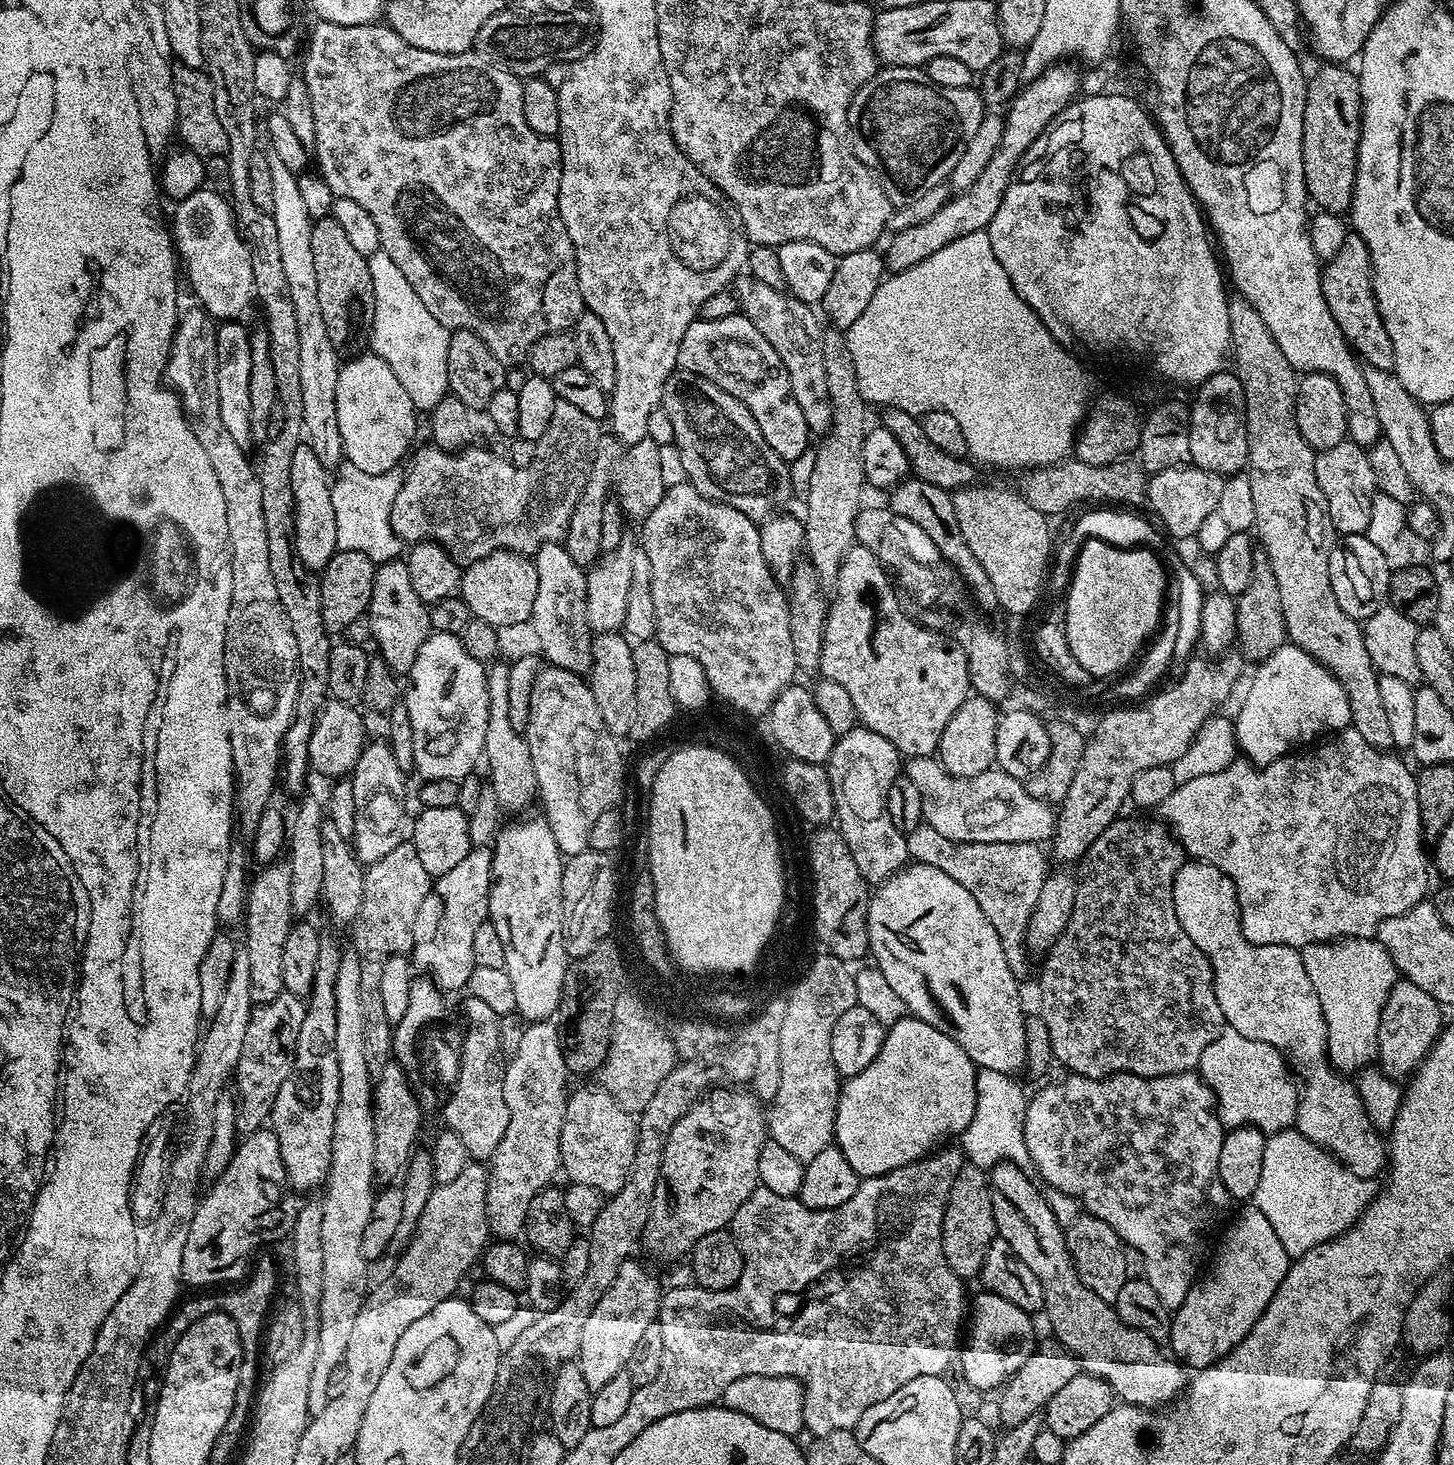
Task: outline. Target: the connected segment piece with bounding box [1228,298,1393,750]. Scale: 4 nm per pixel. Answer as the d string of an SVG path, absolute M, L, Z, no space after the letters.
M1243 298L1229 299L1230 334L1232 335L1231 359L1236 359L1234 371L1238 382L1242 382L1244 395L1244 413L1248 431L1248 462L1246 474L1250 478L1250 494L1254 498L1254 536L1259 547L1268 555L1270 570L1278 582L1278 594L1282 597L1282 618L1286 622L1287 639L1298 645L1306 654L1310 654L1323 668L1330 670L1334 678L1346 690L1352 715L1351 727L1366 738L1372 746L1381 750L1393 747L1390 738L1390 722L1386 718L1386 706L1382 703L1382 693L1378 691L1379 675L1376 667L1366 654L1364 629L1334 598L1334 589L1330 586L1330 550L1334 543L1334 529L1322 494L1318 478L1314 478L1316 449L1311 448L1302 438L1296 421L1296 390L1298 373L1286 362L1286 354L1278 350L1278 342L1266 330L1262 314L1254 310Z

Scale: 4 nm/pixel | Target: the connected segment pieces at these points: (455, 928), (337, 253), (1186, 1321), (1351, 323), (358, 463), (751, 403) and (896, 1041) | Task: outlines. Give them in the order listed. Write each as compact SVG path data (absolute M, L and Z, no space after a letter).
M473 847L446 874L435 877L434 896L440 899L440 917L436 929L425 944L417 943L411 949L410 959L421 973L427 974L432 983L445 993L451 994L467 985L470 974L475 970L474 934L478 926L488 919L488 899L492 885L492 848Z
M333 215L319 217L312 225L310 246L314 250L314 274L318 274L318 303L322 305L322 319L326 322L328 337L337 346L360 344L369 339L374 322L374 287L370 280L368 257L354 250L349 237Z
M1244 1206L1228 1228L1212 1269L1205 1271L1186 1294L1182 1306L1171 1313L1171 1355L1192 1370L1217 1364L1262 1318L1270 1298L1286 1278L1290 1257L1266 1214L1255 1206Z
M1350 234L1342 244L1338 254L1330 258L1320 273L1322 294L1338 330L1348 340L1348 345L1367 367L1391 372L1394 369L1394 342L1386 334L1386 326L1376 305L1376 295L1372 289L1372 259L1368 257L1368 247L1362 238Z
M372 352L341 365L335 391L335 410L338 412L345 459L363 473L393 471L416 434L418 414L412 400L390 366Z
M742 314L730 318L701 320L697 318L682 334L682 346L678 346L678 365L685 372L714 382L726 394L738 398L746 410L758 422L762 438L770 442L770 450L783 460L805 459L810 433L806 426L806 417L802 415L802 406L792 396L790 374L778 358L774 346L762 338L758 326Z
M911 1014L905 1015L903 1020L894 1021L885 1031L878 1058L874 1058L866 1070L843 1081L836 1103L835 1147L846 1154L846 1162L854 1166L861 1178L886 1174L924 1159L937 1146L943 1145L951 1132L963 1132L970 1122L976 1105L977 1071L975 1062L968 1057L966 1050L962 1050L962 1046L958 1046L958 1042L954 1042L952 1036Z

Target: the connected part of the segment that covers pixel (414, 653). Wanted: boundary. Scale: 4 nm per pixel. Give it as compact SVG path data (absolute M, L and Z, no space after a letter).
M403 559L387 560L377 567L374 574L374 590L368 603L366 616L372 640L376 644L378 656L395 674L407 674L418 658L422 642L433 633L429 605L418 598L414 585L410 582L407 563Z

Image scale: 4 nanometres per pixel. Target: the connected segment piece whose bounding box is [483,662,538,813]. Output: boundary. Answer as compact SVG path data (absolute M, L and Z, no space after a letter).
M496 662L486 672L486 694L488 695L488 717L486 718L486 742L483 759L488 760L488 778L498 806L505 812L520 812L537 799L534 758L530 758L530 746L524 740L521 729L510 723L510 705L507 693L510 670L507 663Z

